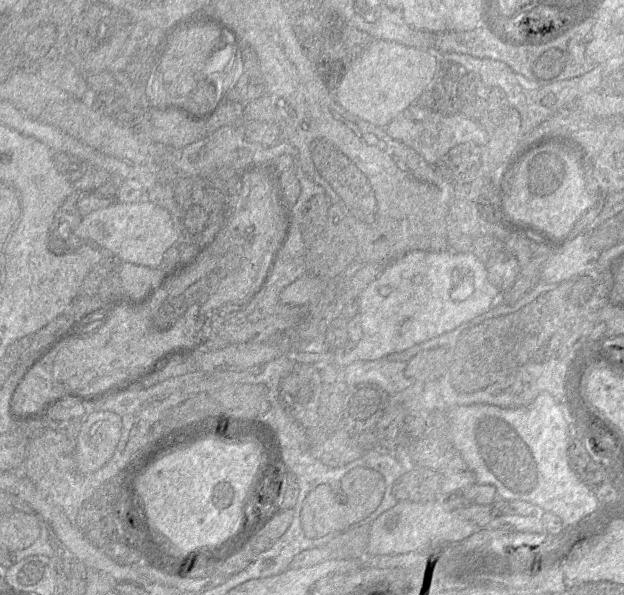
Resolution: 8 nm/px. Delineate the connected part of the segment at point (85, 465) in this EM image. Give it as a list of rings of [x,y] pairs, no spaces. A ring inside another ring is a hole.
[[[88,410],[75,441],[74,460],[80,473],[93,473],[110,460],[121,430],[121,418],[115,412]]]

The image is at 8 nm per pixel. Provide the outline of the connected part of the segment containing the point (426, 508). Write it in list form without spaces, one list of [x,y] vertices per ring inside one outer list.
[[[439,500],[398,501],[370,525],[366,555],[405,554],[426,549],[435,543],[461,541],[476,529],[487,527],[491,519],[492,506],[468,504],[461,510],[451,510]]]

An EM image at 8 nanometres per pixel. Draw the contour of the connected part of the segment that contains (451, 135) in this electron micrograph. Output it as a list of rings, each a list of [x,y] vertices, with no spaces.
[[[415,104],[398,114],[385,130],[389,136],[413,149],[430,165],[457,144],[472,142],[485,146],[490,139],[490,134],[482,126],[460,113],[453,116],[442,116],[432,109],[424,109]]]

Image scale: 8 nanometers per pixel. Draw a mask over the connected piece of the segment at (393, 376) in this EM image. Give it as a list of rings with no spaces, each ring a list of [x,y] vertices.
[[[385,358],[360,360],[340,369],[340,378],[347,386],[372,383],[393,395],[417,382],[407,377],[404,369],[405,362]]]

